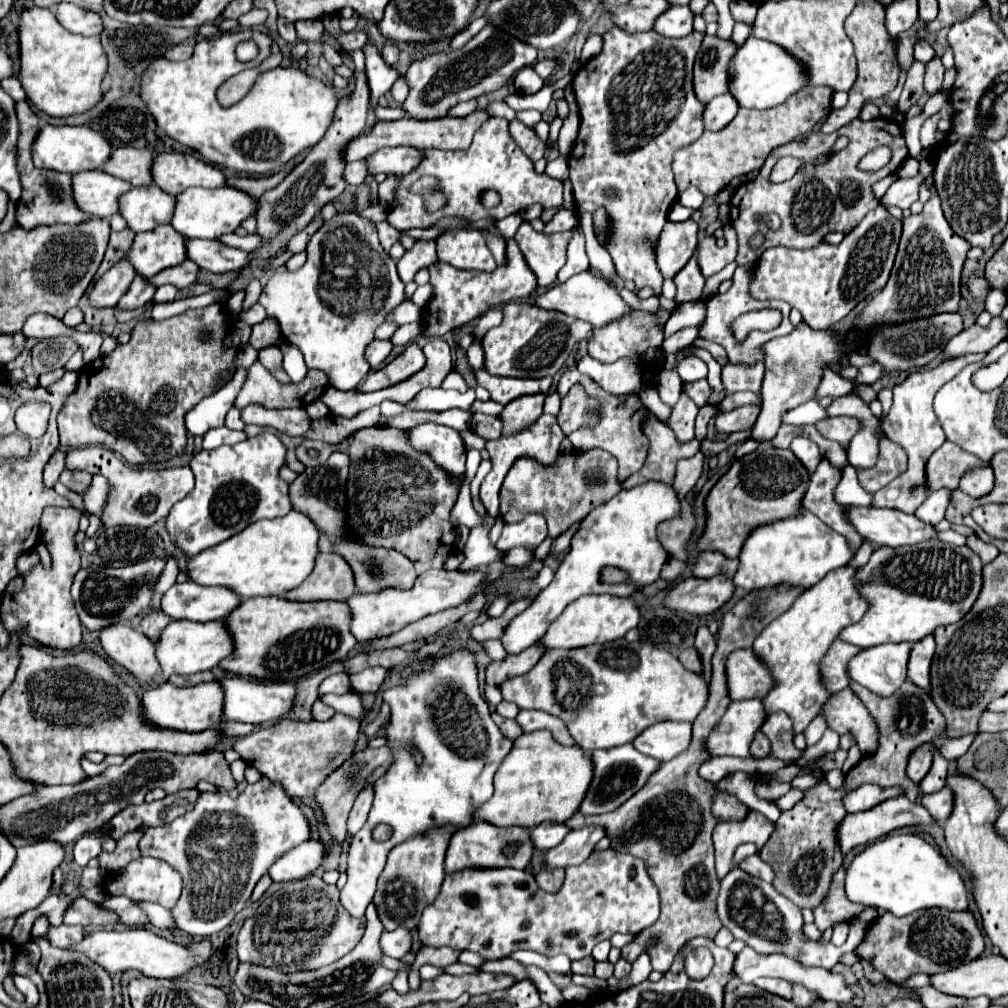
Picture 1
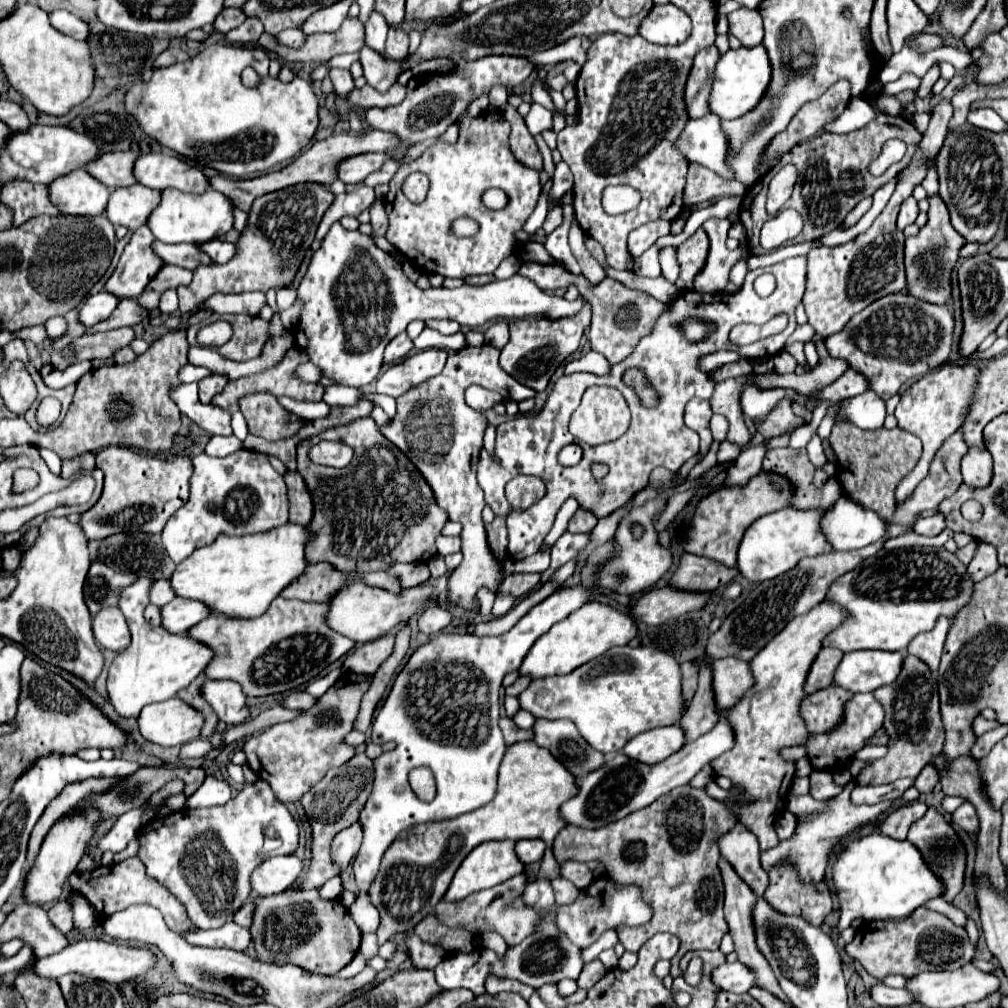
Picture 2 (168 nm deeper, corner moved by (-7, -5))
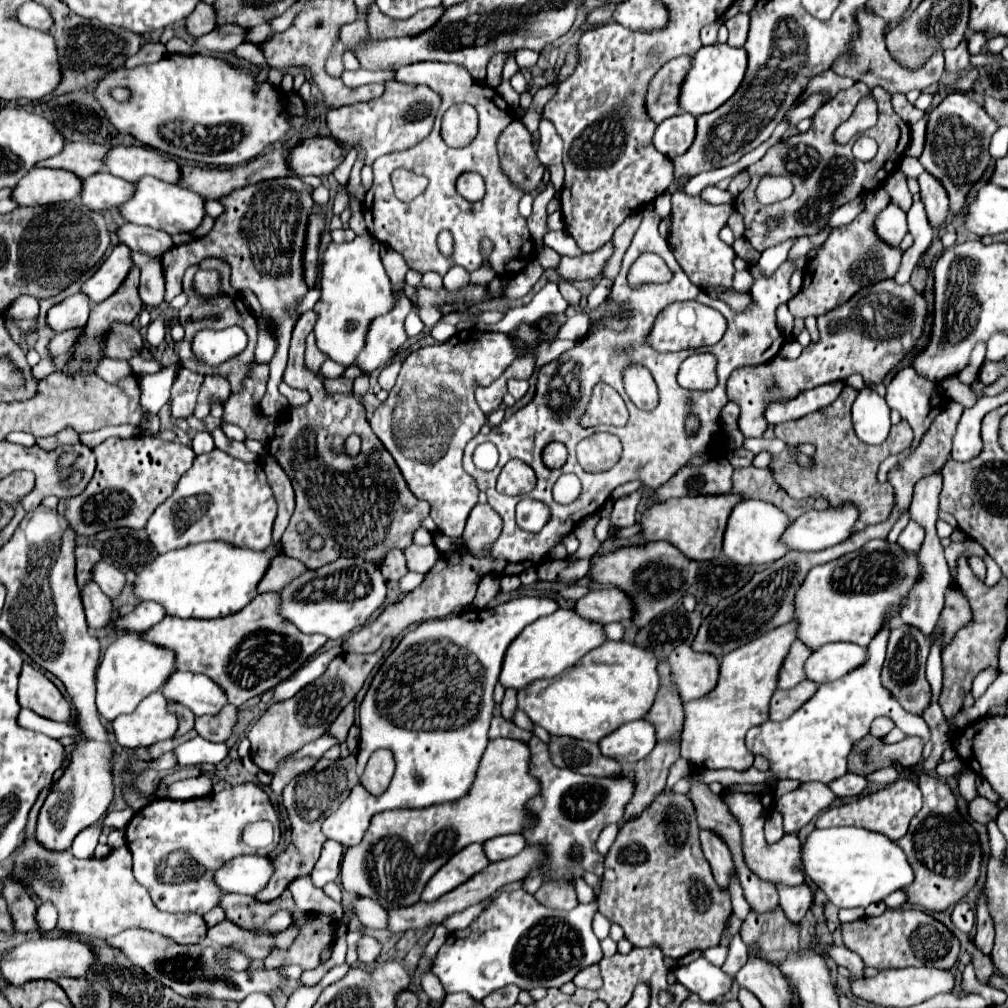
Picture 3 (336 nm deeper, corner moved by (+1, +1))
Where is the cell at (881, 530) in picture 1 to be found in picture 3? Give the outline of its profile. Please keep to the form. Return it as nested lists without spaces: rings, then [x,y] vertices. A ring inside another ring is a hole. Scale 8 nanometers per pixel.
[[[855,506],[811,510],[789,524],[781,542],[787,550],[825,550],[849,538],[857,516],[859,512]]]

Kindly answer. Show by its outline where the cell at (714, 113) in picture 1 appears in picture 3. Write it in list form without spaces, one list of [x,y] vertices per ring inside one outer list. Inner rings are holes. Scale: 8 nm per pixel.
[[[681,112],[677,116],[663,120],[657,126],[653,134],[653,146],[667,158],[675,158],[689,150],[689,144],[693,142],[693,132],[695,132],[695,118],[691,114]]]

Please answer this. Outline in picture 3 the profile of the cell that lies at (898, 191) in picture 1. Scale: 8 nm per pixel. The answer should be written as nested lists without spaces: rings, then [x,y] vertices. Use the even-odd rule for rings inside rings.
[[[889,204],[875,216],[873,226],[879,240],[883,240],[891,248],[897,248],[907,234],[907,214],[899,206]]]

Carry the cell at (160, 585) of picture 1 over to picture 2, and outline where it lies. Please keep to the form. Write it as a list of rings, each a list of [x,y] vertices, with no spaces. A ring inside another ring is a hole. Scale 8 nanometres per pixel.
[[[139,578],[133,586],[125,588],[125,594],[121,594],[119,608],[127,618],[131,630],[131,644],[125,652],[117,654],[113,664],[109,666],[107,694],[115,710],[125,718],[137,718],[143,706],[173,698],[179,690],[187,688],[193,682],[193,678],[203,674],[215,656],[215,652],[209,650],[207,644],[185,634],[171,634],[163,626],[151,626],[143,618],[143,610],[150,602],[149,592],[153,582],[155,580],[151,578]]]

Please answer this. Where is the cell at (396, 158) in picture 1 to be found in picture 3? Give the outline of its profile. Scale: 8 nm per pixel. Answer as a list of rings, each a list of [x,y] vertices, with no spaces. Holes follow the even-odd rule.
[[[313,136],[289,148],[287,164],[295,176],[325,176],[341,164],[347,150],[331,136]]]

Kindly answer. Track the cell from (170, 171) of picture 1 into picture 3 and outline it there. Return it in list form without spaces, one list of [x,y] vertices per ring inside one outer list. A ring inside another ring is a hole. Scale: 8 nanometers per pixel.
[[[113,146],[105,154],[103,164],[107,172],[127,182],[135,182],[147,174],[163,182],[177,184],[179,180],[177,162],[169,160],[169,156],[163,156],[161,152],[147,146]]]

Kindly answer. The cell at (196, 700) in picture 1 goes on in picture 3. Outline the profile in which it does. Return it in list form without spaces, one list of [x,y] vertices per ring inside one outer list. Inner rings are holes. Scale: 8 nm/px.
[[[161,692],[149,694],[139,706],[113,722],[113,734],[123,748],[147,748],[159,740],[173,738],[177,718],[165,708]]]

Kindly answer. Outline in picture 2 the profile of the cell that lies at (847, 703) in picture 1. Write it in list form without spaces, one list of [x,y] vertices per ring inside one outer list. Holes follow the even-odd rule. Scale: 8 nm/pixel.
[[[831,686],[829,690],[819,690],[811,694],[801,704],[801,716],[813,734],[825,734],[843,722],[845,704],[853,698],[851,690],[841,686]]]

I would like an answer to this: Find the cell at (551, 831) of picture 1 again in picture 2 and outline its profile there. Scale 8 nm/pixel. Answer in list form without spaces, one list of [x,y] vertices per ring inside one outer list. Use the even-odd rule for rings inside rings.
[[[521,840],[517,842],[517,856],[521,856],[521,862],[529,864],[535,860],[541,860],[545,854],[547,844],[541,840]]]

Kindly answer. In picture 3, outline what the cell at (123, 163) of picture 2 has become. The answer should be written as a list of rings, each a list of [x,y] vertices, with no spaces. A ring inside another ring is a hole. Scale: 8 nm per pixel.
[[[67,142],[57,156],[41,160],[37,166],[61,168],[61,170],[73,172],[79,178],[85,178],[103,168],[101,156],[105,156],[107,150],[109,146],[95,144],[95,142]]]

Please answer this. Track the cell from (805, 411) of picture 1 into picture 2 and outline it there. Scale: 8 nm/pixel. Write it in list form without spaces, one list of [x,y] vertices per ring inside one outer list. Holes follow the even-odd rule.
[[[867,390],[859,396],[845,398],[839,404],[835,422],[849,422],[863,430],[877,430],[885,420],[885,400],[879,398],[873,390]]]

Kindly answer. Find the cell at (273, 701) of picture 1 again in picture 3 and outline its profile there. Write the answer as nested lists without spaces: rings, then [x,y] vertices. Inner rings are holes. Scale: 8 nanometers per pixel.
[[[173,672],[161,686],[161,694],[167,702],[177,702],[189,708],[195,716],[219,712],[227,704],[221,688],[217,688],[213,680],[189,672]]]

